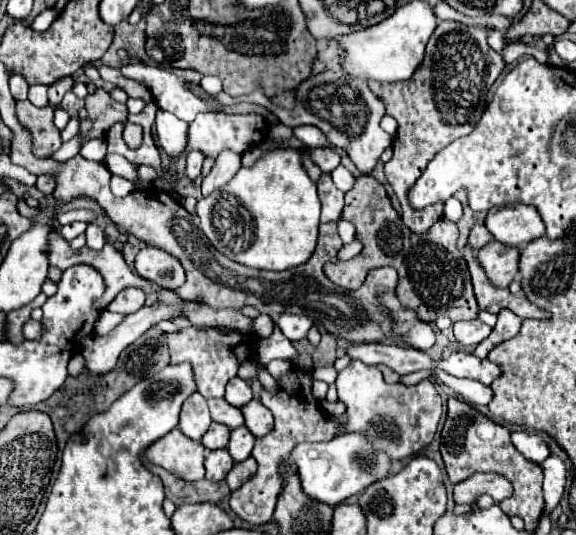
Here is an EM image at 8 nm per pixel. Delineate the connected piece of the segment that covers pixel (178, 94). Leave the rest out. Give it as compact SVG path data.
M135 63L135 65L129 65L127 71L129 71L127 73L129 79L135 79L147 85L159 109L173 113L185 123L191 123L193 117L205 109L215 111L213 105L205 103L201 97L189 91L187 81L183 81L183 77L167 73L161 67Z

